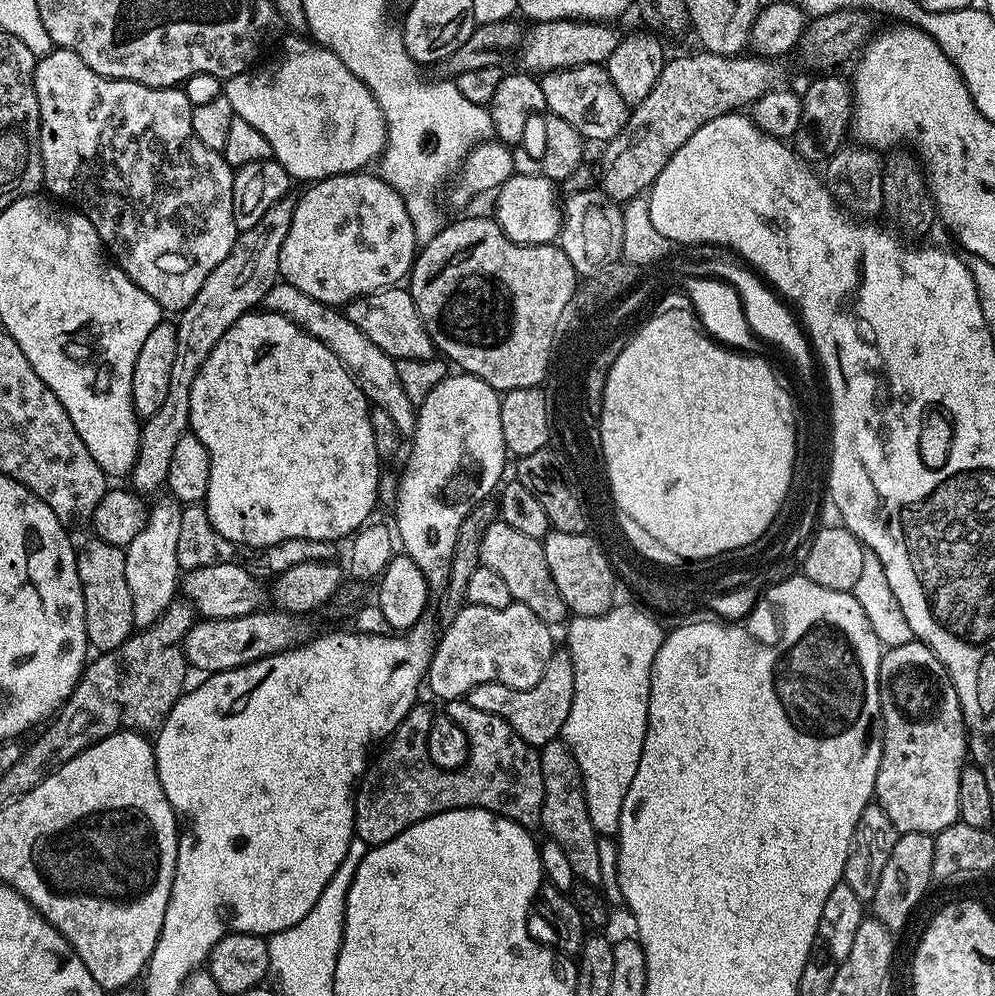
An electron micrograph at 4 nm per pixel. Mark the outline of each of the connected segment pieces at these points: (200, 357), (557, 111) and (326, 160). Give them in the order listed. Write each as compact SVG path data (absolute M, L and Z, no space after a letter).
M291 195L282 197L255 226L250 230L239 233L226 258L218 262L218 266L202 282L202 290L194 294L194 302L186 306L179 313L175 321L178 334L178 355L170 370L170 387L166 398L153 416L143 421L140 430L140 450L130 473L131 487L137 493L156 492L163 489L168 483L168 471L170 470L170 458L174 455L174 449L178 438L182 438L189 431L190 422L190 390L194 386L194 378L198 378L198 370L210 358L210 350L218 346L218 338L238 322L248 312L253 311L263 301L265 294L278 283L280 267L278 266L278 254L282 254L282 242L286 242L286 234L290 230L290 218L294 218L294 206L296 200Z
M583 64L577 68L563 68L561 72L546 72L539 77L542 94L546 94L546 109L551 115L566 118L585 141L607 142L624 129L630 115L630 105L618 94L610 82L607 67Z
M288 34L276 64L259 68L223 81L222 95L230 98L237 116L250 122L254 130L266 134L274 159L288 171L293 181L315 182L369 167L368 159L375 152L377 155L378 148L368 137L368 112L379 113L380 107L372 97L372 91L353 72L346 70L344 63L331 50L303 35Z

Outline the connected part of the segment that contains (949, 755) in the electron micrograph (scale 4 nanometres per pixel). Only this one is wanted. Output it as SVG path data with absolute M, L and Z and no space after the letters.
M919 642L889 648L880 658L882 758L875 803L886 810L897 833L937 833L960 819L958 778L966 766L968 730L946 666Z

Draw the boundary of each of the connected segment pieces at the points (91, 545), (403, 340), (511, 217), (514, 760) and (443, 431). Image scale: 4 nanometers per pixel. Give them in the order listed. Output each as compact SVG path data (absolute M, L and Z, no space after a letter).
M89 538L79 545L76 554L78 578L82 586L84 613L86 614L86 638L97 653L109 652L134 635L134 602L130 598L130 586L126 586L126 558L124 549L105 540Z
M404 286L384 288L380 292L372 292L369 296L352 301L347 305L346 315L354 326L361 328L384 353L393 360L430 360L434 349L432 339L414 306L411 291Z
M516 172L504 184L502 184L496 196L496 213L494 219L516 244L550 244L560 235L562 223L562 196L556 193L557 181L537 176L535 172Z
M467 699L447 701L446 714L466 730L468 760L458 772L440 776L440 800L428 800L428 816L449 812L451 808L481 808L518 822L523 828L541 827L540 815L544 801L544 783L540 754L527 744L498 714L486 714L470 706Z
M456 372L445 376L417 407L412 448L398 484L394 528L399 543L401 540L404 546L405 555L422 571L431 591L443 591L448 585L450 562L462 522L501 483L508 451L502 437L500 397L496 389L477 376Z

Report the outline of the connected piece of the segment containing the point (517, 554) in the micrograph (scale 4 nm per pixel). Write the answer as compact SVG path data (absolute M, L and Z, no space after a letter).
M497 518L482 538L480 559L483 567L498 570L515 603L534 610L534 614L538 614L538 618L542 618L542 622L549 626L565 623L569 615L568 607L566 602L562 602L562 594L558 594L558 586L554 586L554 578L550 578L550 566L546 566L546 554L541 541L514 530L514 526Z

